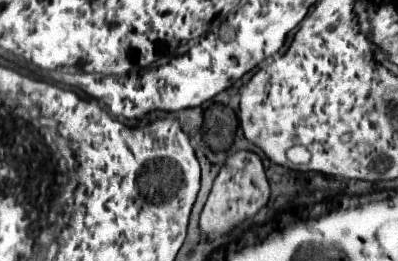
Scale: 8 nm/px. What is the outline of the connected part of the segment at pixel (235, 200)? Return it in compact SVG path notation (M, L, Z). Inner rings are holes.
M236 151L226 157L220 167L214 185L210 189L208 201L200 213L200 235L202 239L210 239L212 235L228 235L234 227L254 217L262 207L266 207L270 199L270 185L264 173L262 159L254 151Z

